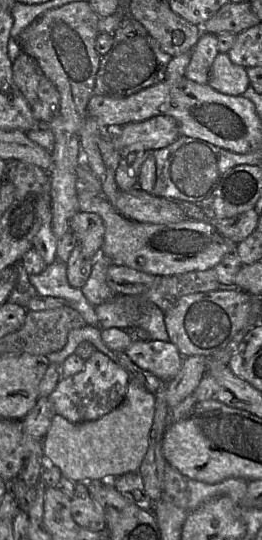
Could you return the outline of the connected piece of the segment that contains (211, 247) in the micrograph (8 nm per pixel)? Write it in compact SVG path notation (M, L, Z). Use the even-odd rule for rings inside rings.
M80 187L78 190L78 204L79 204L80 211L96 213L102 218L105 226L105 234L104 234L104 242L102 244L100 253L106 255L111 260L113 265L125 266L125 267L132 268L132 269L135 269L147 274L155 275L155 276L171 276L176 274L192 272L192 271L203 271L207 269L214 269L214 267L221 262L221 260L225 255L236 251L237 245L233 243L231 240L229 240L228 238L224 237L218 231L218 229L214 225L212 225L211 222L209 222L208 220L188 219L188 220L184 220L184 221L173 223L173 224L152 224L152 223L136 222L121 215L104 197L101 196L100 193L92 193L87 190L80 190Z

